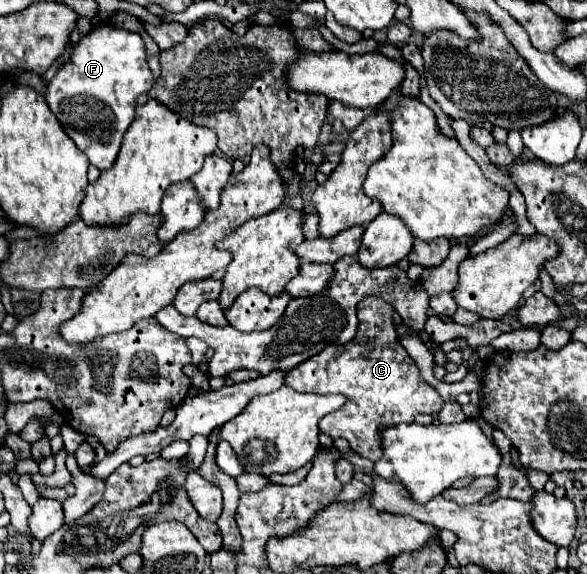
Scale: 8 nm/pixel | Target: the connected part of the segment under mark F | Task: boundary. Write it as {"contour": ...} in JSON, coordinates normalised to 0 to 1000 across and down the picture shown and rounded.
{"contour":[[[184,42],[123,77],[123,101],[85,139],[78,178],[153,286],[167,296],[184,296],[228,209],[235,164],[252,160],[259,146],[262,132],[249,108],[245,70],[228,56]]]}

